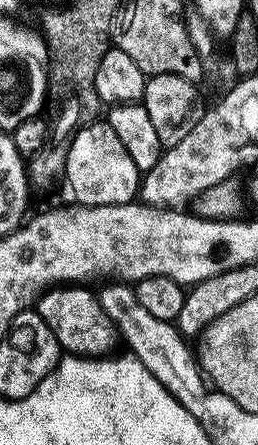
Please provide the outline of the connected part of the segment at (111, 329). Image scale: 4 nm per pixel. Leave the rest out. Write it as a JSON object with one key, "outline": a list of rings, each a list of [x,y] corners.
{"outline":[[[55,285],[44,290],[37,299],[39,316],[53,329],[60,348],[75,357],[102,356],[117,341],[115,323],[99,304],[98,294],[94,290],[86,291],[83,285]]]}

